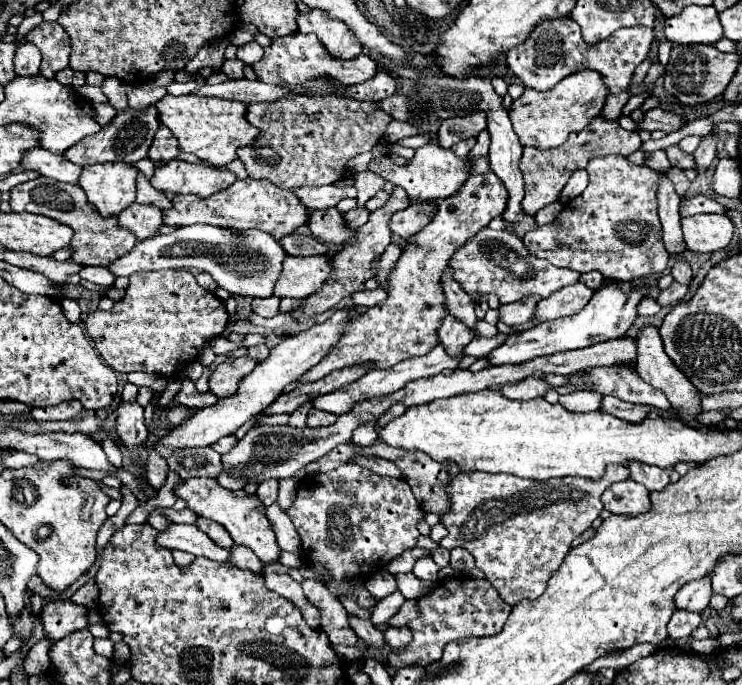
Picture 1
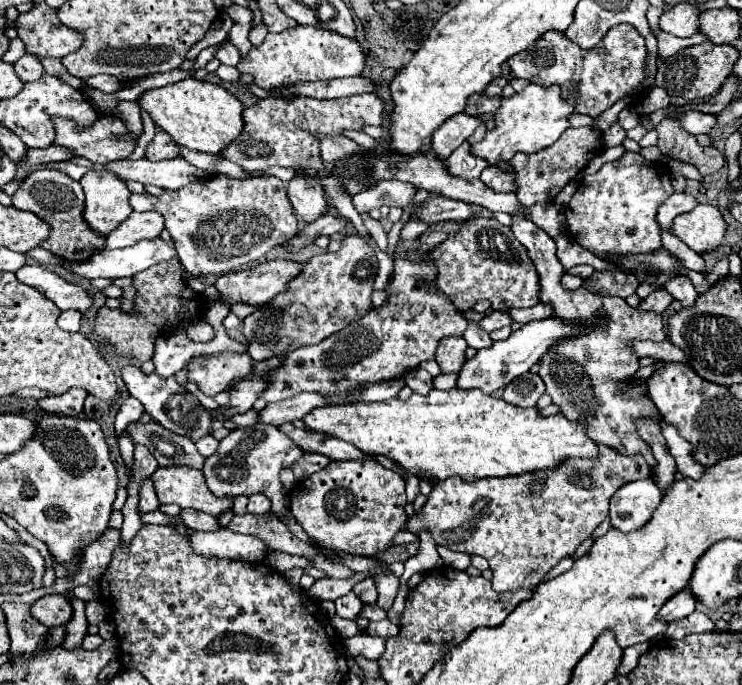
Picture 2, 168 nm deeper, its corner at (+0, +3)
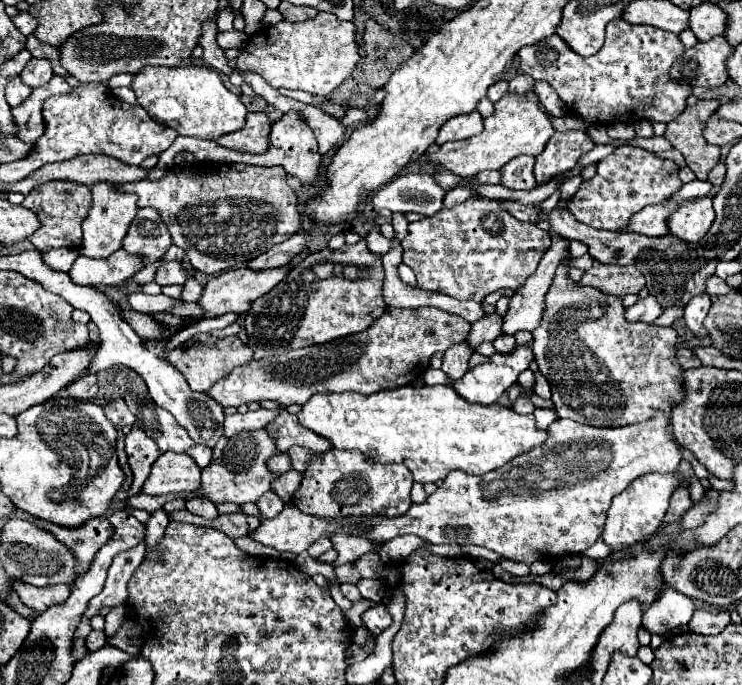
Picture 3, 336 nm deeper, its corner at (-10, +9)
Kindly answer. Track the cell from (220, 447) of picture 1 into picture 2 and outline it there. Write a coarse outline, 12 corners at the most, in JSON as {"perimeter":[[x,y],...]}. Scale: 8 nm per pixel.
{"perimeter":[[213,435],[197,441],[197,451],[205,457],[213,455],[219,447]]}

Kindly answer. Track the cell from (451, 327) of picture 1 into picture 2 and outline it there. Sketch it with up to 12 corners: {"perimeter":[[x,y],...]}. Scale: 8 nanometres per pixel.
{"perimeter":[[443,339],[435,361],[443,375],[461,371],[467,343]]}

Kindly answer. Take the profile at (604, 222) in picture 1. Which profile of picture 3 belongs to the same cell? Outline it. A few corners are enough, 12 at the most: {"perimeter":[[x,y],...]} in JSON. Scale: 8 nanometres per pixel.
{"perimeter":[[623,145],[567,207],[605,231],[681,185],[675,161]]}

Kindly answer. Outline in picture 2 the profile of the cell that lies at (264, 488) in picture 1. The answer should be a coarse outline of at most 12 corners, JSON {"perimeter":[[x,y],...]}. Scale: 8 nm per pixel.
{"perimeter":[[251,495],[247,511],[265,515],[271,511],[265,495]]}

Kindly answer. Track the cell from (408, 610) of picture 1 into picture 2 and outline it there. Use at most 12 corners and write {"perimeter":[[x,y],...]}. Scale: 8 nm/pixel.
{"perimeter":[[363,605],[359,617],[369,621],[387,619],[379,605]]}

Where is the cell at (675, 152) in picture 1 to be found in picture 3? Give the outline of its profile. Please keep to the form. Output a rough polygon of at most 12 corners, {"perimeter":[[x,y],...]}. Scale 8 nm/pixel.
{"perimeter":[[699,99],[665,139],[679,149],[699,181],[721,159],[721,147],[703,139],[717,99]]}

